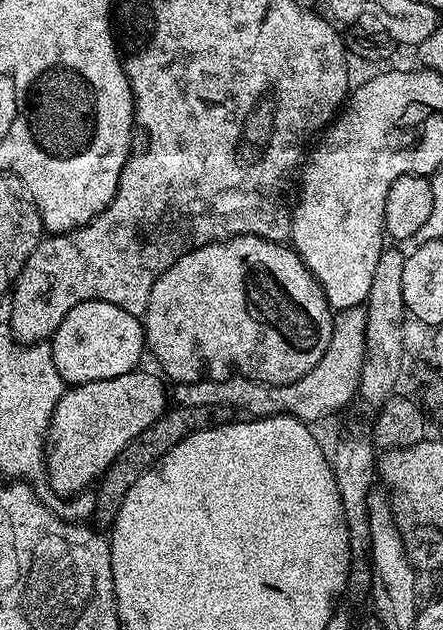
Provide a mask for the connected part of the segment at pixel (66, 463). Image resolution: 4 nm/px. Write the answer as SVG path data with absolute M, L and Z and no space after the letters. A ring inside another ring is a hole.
M137 369L130 373L122 373L122 377L99 379L89 383L77 383L65 390L64 396L48 422L46 436L46 480L60 495L76 495L93 486L100 476L107 471L111 463L116 462L118 453L142 433L142 429L150 429L158 417L162 417L170 400L164 392L165 380L159 374L151 375L145 369Z

